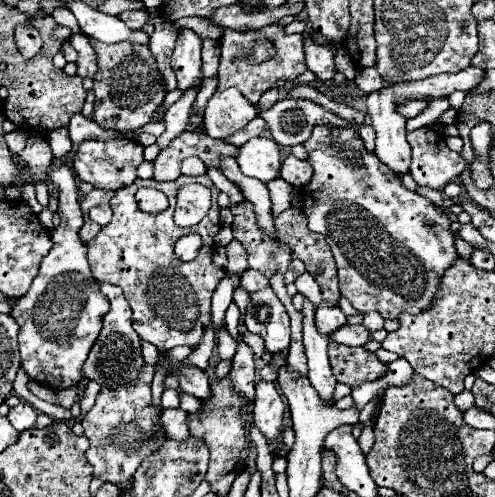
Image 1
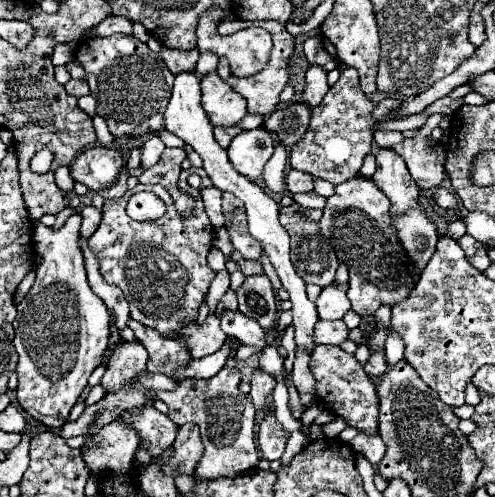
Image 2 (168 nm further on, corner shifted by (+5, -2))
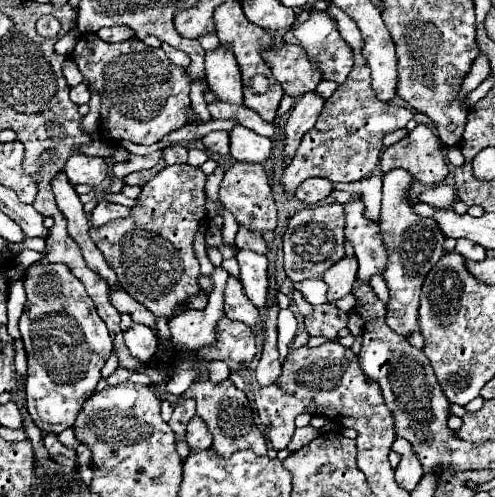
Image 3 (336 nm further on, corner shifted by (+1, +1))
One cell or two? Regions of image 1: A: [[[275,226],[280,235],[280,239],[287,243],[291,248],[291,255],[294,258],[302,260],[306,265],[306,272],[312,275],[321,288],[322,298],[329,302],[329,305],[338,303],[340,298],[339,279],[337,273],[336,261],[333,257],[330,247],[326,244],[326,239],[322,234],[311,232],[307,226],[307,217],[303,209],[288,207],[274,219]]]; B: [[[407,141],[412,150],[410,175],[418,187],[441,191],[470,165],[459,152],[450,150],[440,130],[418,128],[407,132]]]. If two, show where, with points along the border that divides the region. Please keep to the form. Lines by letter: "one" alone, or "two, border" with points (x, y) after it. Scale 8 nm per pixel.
A: one
B: one

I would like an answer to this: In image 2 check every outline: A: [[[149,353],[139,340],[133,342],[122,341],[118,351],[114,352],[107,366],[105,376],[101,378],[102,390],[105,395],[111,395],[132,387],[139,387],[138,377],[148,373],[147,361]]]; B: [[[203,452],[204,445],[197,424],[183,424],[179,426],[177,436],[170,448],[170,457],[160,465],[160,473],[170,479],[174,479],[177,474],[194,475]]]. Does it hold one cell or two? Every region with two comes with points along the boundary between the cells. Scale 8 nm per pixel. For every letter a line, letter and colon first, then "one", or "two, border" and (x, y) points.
A: one
B: one

